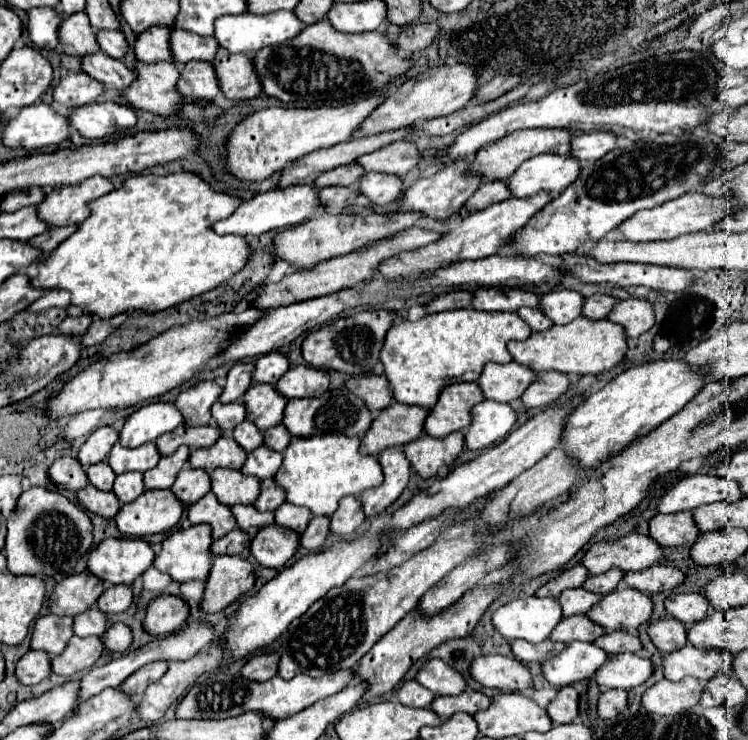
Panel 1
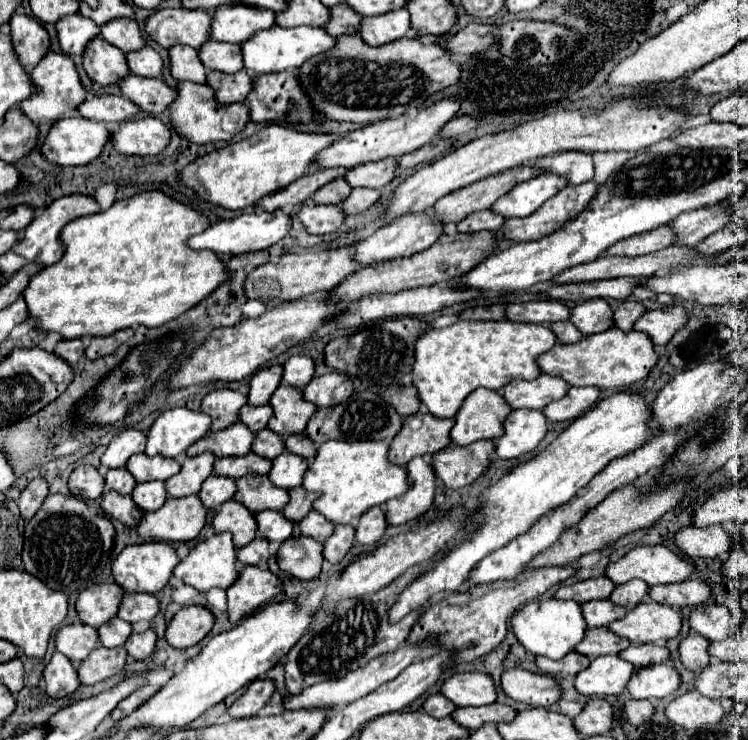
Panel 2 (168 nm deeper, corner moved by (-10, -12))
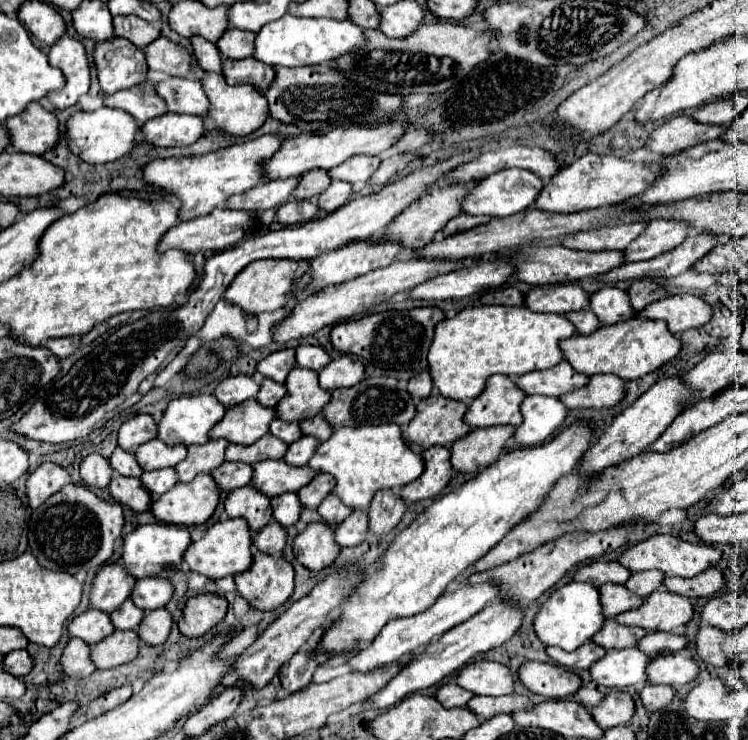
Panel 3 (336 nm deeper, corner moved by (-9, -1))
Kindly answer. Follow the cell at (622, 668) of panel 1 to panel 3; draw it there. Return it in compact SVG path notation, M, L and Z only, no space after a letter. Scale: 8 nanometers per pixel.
M664 653L650 661L646 667L648 683L652 685L684 685L698 675L698 665L694 659L686 657L684 653Z

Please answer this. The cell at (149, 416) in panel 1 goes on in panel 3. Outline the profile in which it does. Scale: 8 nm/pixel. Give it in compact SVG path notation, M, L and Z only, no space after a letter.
M214 395L176 397L168 403L160 423L158 439L166 445L206 443L208 431L224 415L224 407Z

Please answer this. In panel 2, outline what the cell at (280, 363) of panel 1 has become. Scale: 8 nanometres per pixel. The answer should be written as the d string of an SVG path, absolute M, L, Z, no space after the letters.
M291 356L285 362L285 372L283 372L283 384L295 386L303 390L315 374L315 364L309 356Z

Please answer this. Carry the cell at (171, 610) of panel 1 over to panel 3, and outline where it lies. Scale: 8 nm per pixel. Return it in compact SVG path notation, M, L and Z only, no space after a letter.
M200 593L186 601L178 619L178 629L186 637L202 637L226 615L226 599L214 593Z

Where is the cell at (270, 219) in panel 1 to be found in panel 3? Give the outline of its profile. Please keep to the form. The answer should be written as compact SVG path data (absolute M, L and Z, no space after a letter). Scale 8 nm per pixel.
M214 209L210 215L206 217L198 217L192 221L182 221L178 223L172 231L168 231L164 235L164 239L160 241L160 251L168 251L168 249L180 249L186 251L190 255L196 255L198 251L220 251L226 249L230 245L236 245L238 241L242 241L256 225L256 215L252 211L236 211L236 209Z

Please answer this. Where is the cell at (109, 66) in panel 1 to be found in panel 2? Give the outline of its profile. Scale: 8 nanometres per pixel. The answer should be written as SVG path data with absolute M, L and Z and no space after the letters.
M129 74L119 82L123 96L135 102L141 110L151 114L167 112L177 98L177 90L167 86L161 78L139 78Z

